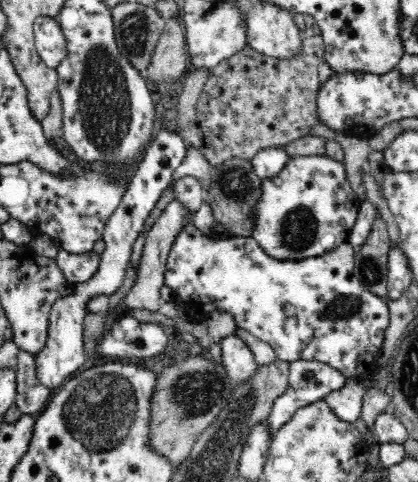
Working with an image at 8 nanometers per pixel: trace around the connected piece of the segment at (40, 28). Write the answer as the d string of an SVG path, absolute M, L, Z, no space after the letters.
M40 16L34 23L34 44L47 67L59 67L67 57L67 40L55 18Z

